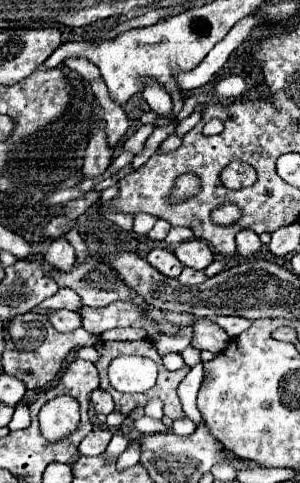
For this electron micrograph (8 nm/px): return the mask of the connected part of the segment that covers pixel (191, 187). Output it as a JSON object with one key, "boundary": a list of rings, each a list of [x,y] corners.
{"boundary":[[[182,174],[180,178],[176,178],[172,194],[168,196],[168,202],[170,204],[184,202],[184,200],[192,198],[196,192],[200,192],[200,186],[202,186],[200,176],[196,176],[196,174]]]}

